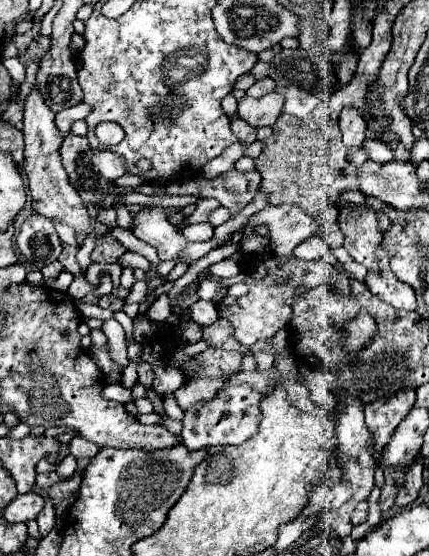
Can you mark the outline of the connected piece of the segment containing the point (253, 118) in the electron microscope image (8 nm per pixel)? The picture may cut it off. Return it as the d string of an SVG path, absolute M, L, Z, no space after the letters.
M277 91L263 95L261 99L245 95L237 105L237 115L255 127L273 127L283 109L283 95Z

